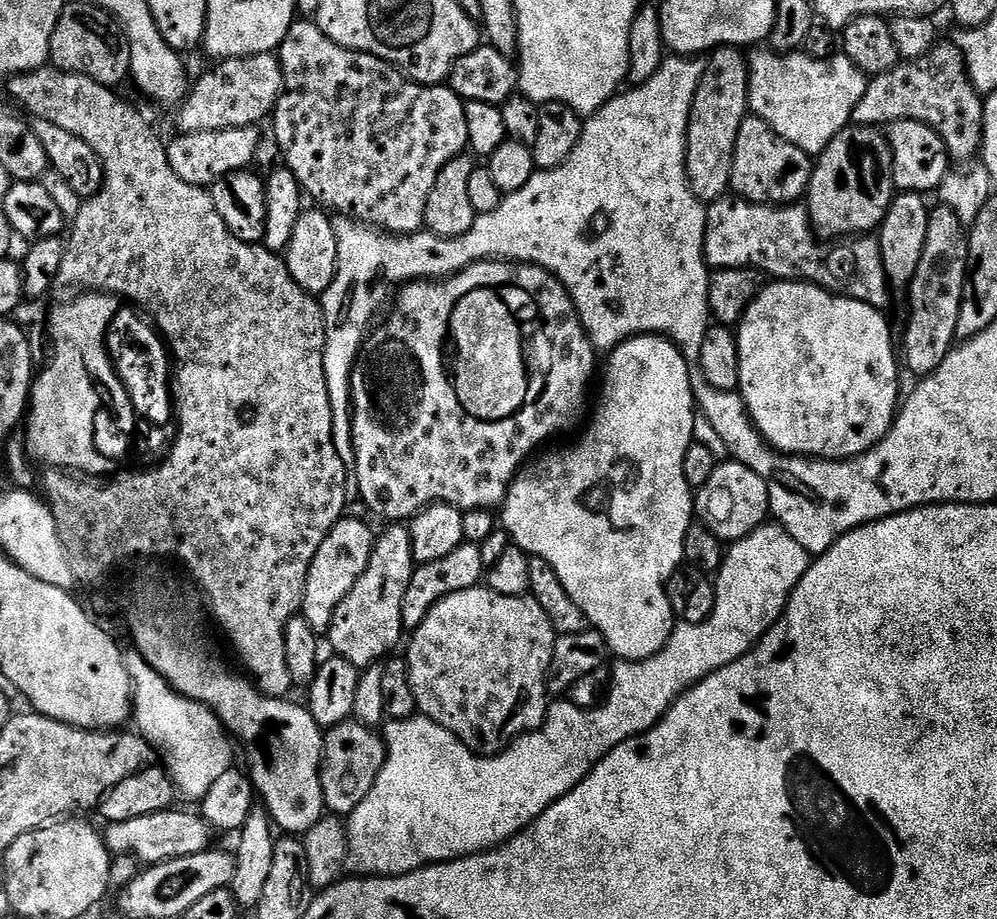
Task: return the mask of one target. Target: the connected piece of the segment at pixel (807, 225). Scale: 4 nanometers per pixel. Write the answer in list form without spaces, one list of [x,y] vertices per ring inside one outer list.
[[[729,194],[707,205],[706,211],[708,217],[704,235],[704,261],[708,263],[709,269],[756,268],[763,272],[765,277],[775,278],[777,281],[805,280],[821,285],[833,294],[843,294],[852,300],[861,300],[863,304],[868,304],[871,308],[887,309],[890,285],[882,262],[879,239],[865,234],[849,243],[852,245],[849,246],[845,256],[824,256],[825,245],[812,231],[808,210],[803,203],[793,202],[783,206],[751,204],[748,200],[741,200],[735,194]]]

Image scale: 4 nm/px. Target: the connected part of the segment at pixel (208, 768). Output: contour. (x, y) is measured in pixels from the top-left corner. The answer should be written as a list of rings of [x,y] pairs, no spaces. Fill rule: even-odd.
[[[135,650],[124,652],[126,674],[130,674],[132,683],[132,720],[135,731],[143,736],[148,744],[152,745],[157,753],[164,755],[163,767],[176,785],[177,793],[193,802],[204,799],[206,790],[214,786],[214,782],[226,774],[234,766],[232,760],[233,741],[218,717],[211,712],[202,702],[179,696],[142,658],[142,654]]]

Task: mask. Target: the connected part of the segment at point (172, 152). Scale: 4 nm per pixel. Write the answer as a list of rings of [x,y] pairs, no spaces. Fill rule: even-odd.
[[[259,127],[251,128],[224,128],[221,132],[185,132],[176,134],[171,141],[167,141],[168,161],[170,170],[182,178],[182,182],[190,182],[190,186],[211,189],[212,184],[218,179],[231,172],[242,172],[249,167],[248,164],[256,156],[256,151],[260,148],[260,131]]]

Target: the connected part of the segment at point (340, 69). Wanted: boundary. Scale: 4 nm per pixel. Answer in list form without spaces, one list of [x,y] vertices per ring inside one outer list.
[[[308,18],[293,22],[278,55],[284,92],[278,98],[270,125],[276,131],[283,163],[298,178],[305,193],[333,213],[386,232],[421,231],[426,198],[430,198],[442,166],[468,148],[465,101],[444,84],[416,84],[382,58],[338,46]]]

